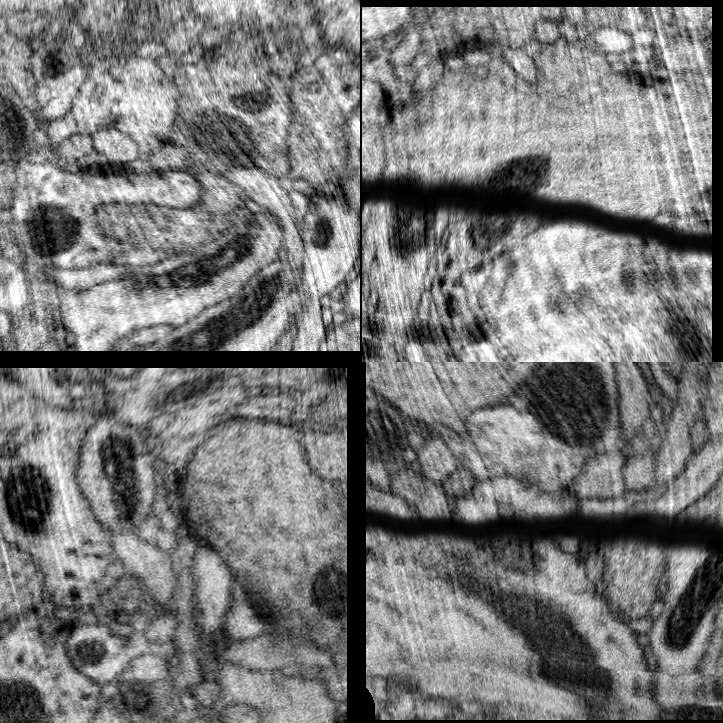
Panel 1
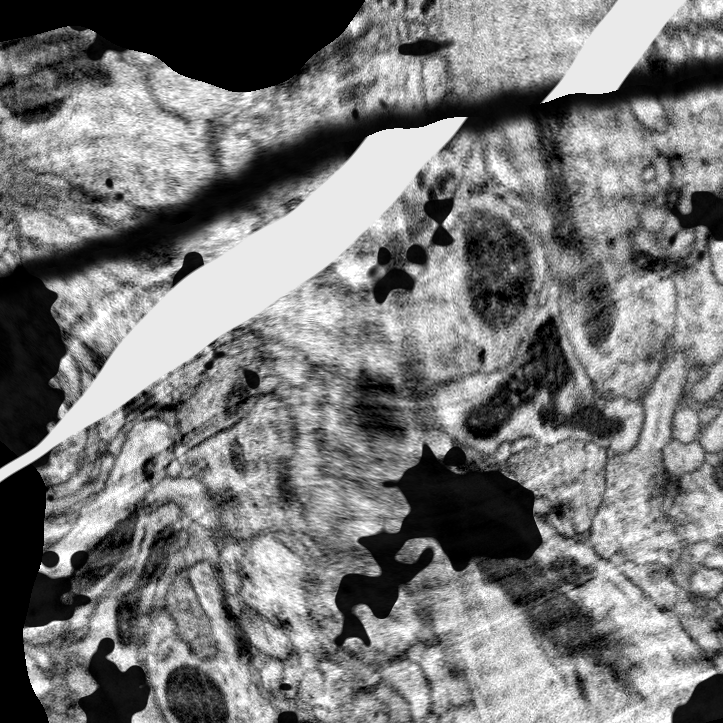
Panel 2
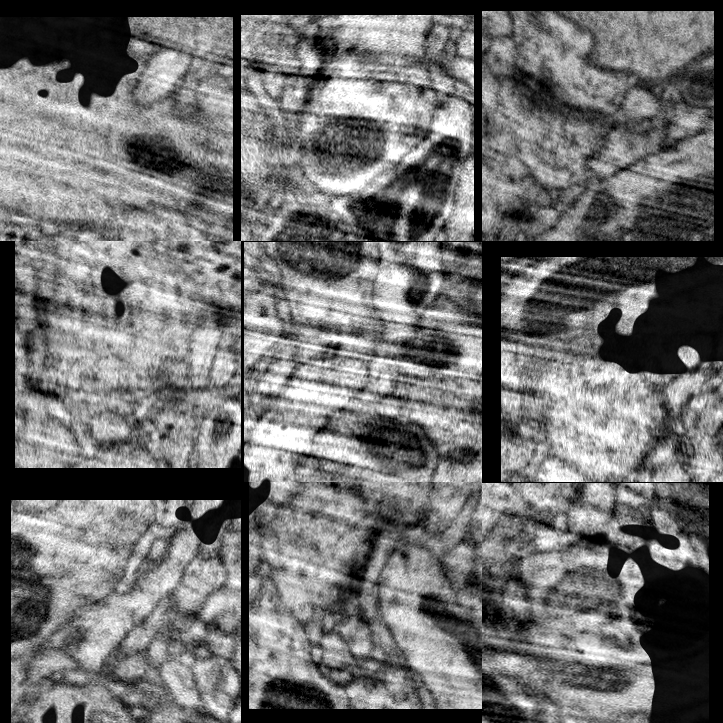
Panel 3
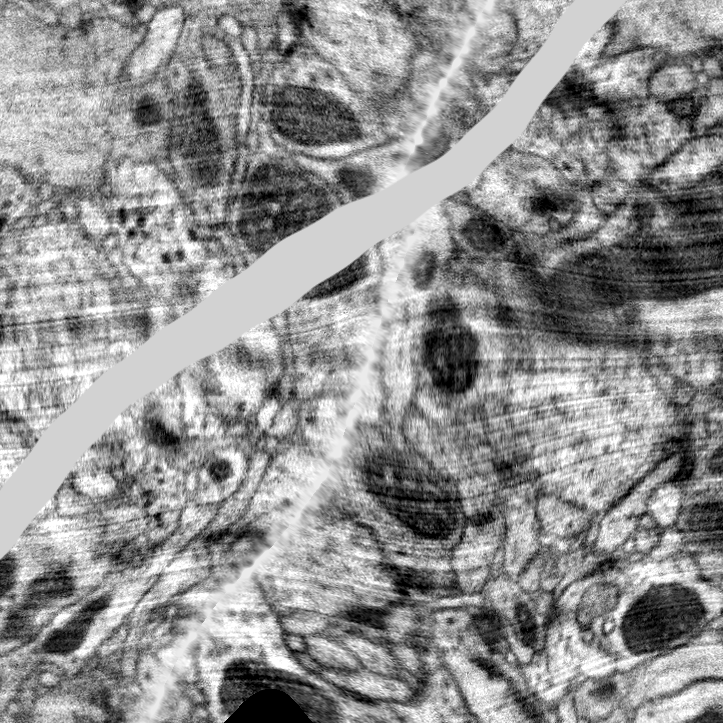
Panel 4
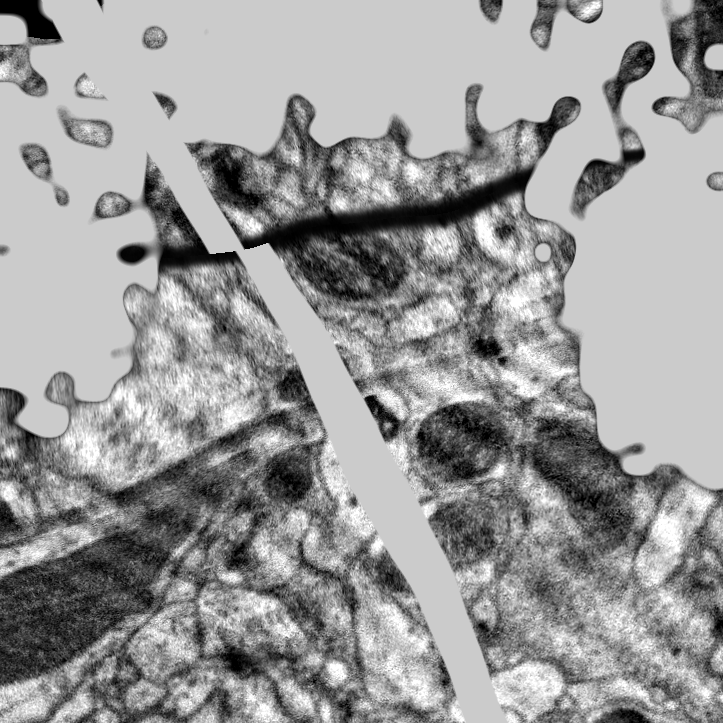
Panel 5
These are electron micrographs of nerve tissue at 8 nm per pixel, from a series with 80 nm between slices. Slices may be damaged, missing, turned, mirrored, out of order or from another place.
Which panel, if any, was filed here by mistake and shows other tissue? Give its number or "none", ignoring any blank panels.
none

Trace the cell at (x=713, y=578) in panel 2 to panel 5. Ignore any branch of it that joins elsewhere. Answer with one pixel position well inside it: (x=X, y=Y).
(x=141, y=694)

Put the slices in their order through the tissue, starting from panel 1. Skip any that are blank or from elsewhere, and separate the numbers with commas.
1, 2, 3, 4, 5

